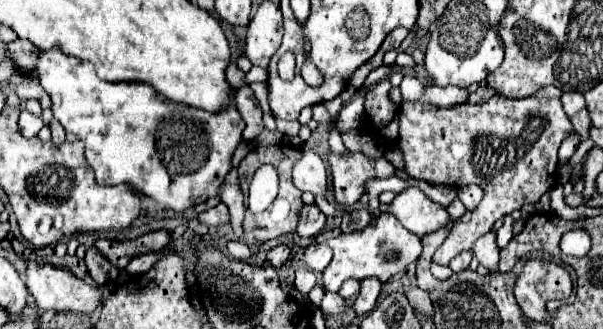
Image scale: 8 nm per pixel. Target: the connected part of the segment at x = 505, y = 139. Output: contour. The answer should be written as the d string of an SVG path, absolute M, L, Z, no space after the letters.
M544 86L538 94L520 100L496 94L482 104L466 102L452 108L422 102L406 102L400 106L398 146L404 152L406 172L428 184L452 188L476 184L484 190L476 212L468 212L454 222L450 236L436 250L434 262L448 266L456 254L470 250L474 240L486 234L498 218L520 210L524 204L538 202L540 196L550 190L558 166L560 142L572 132L560 96L562 90L556 86Z

